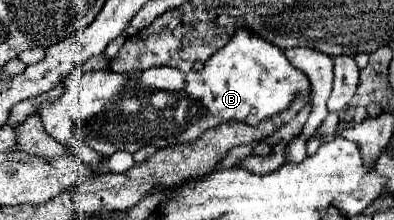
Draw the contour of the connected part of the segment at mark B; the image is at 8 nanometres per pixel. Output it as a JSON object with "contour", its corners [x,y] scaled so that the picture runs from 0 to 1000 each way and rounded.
{"contour":[[[607,136],[586,182],[536,255],[536,273],[520,282],[510,327],[459,327],[449,309],[383,309],[363,327],[322,336],[292,336],[282,318],[185,318],[180,345],[165,364],[165,418],[160,436],[119,473],[99,500],[99,527],[109,545],[114,591],[140,618],[155,655],[185,664],[185,618],[221,645],[241,691],[277,718],[297,682],[317,691],[348,691],[353,673],[383,655],[393,673],[434,664],[434,655],[470,655],[485,636],[505,636],[515,600],[551,582],[556,564],[576,545],[607,545],[627,573],[647,573],[683,527],[698,527],[718,500],[728,500],[754,436],[779,436],[789,418],[784,355],[759,327],[718,245],[713,218],[698,218],[698,200],[678,200],[662,164],[647,164],[637,136]]]}

